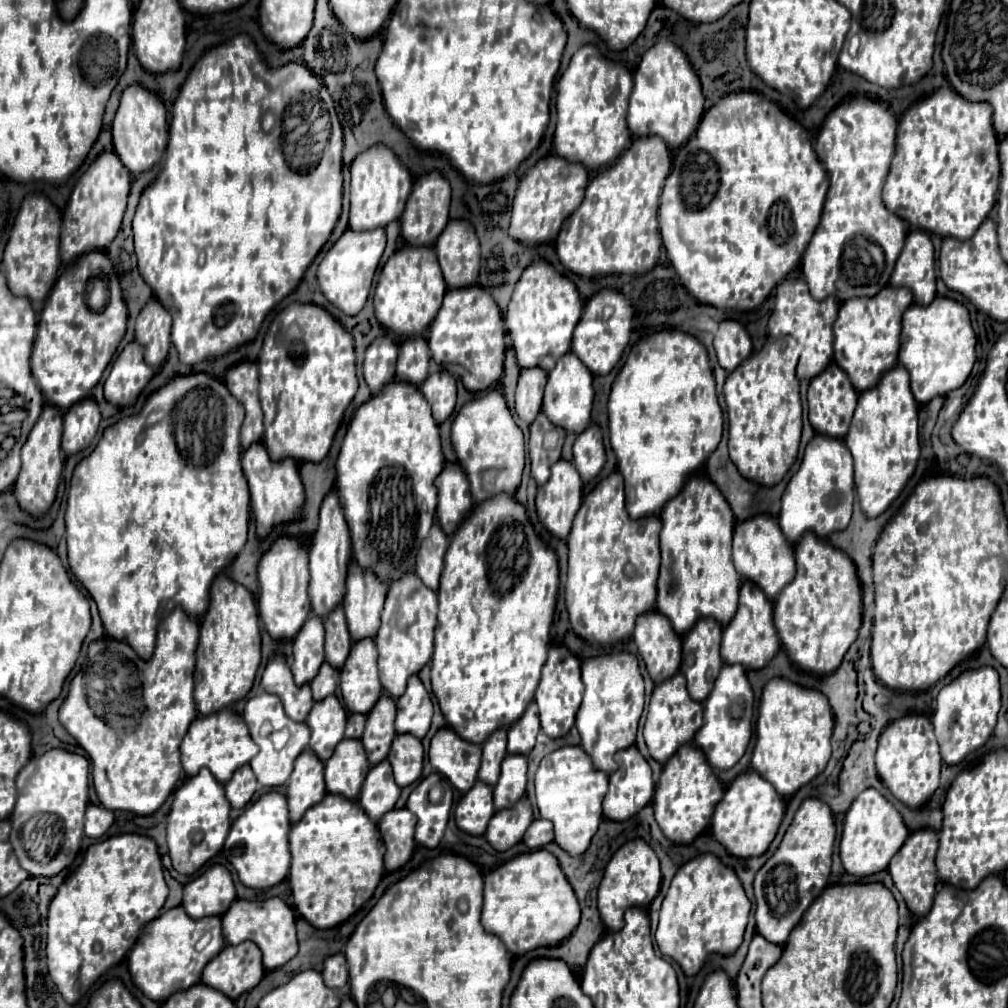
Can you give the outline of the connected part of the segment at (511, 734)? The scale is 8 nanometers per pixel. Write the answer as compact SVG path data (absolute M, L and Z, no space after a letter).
M532 701L524 715L508 729L508 753L528 755L536 745L536 735L540 733L538 707Z

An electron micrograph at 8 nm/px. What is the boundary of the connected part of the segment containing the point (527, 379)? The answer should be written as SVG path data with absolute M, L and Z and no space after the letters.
M538 367L522 371L516 387L516 413L528 425L536 419L542 409L542 387L546 385L546 373Z

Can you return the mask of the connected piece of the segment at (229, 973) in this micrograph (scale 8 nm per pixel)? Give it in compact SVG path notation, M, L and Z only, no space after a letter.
M244 941L240 945L226 945L204 967L202 983L236 1001L242 993L252 991L262 977L262 953L254 943Z

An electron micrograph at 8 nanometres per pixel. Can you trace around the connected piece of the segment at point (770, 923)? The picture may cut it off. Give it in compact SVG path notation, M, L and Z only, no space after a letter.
M806 799L796 811L796 817L788 827L778 851L766 861L754 879L756 931L766 941L786 945L788 935L800 921L802 913L828 887L834 839L836 825L830 807L820 799Z

